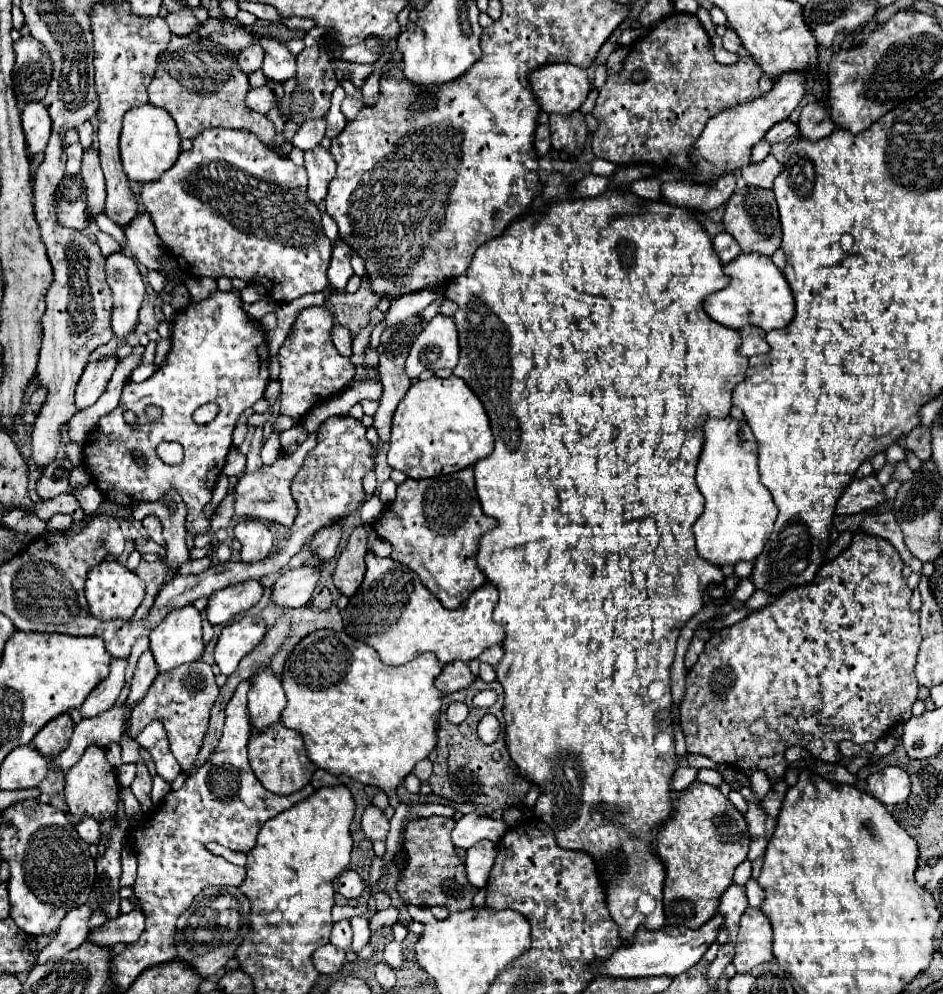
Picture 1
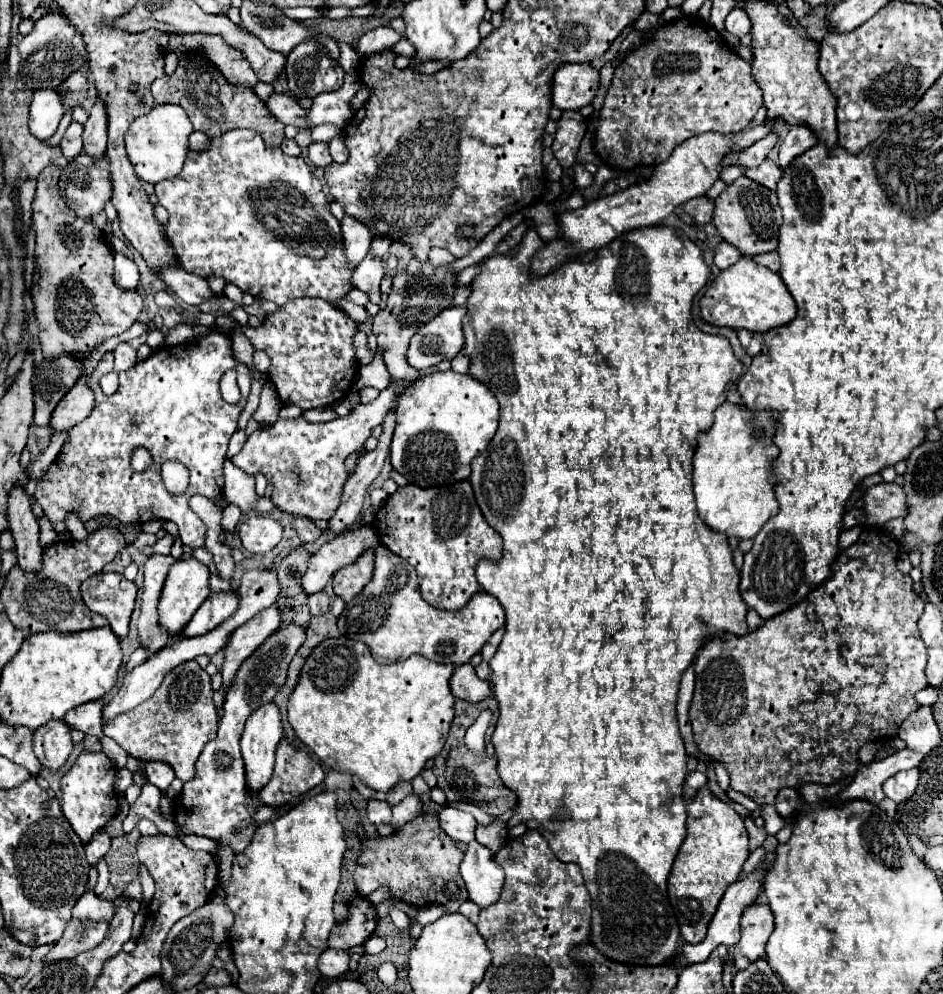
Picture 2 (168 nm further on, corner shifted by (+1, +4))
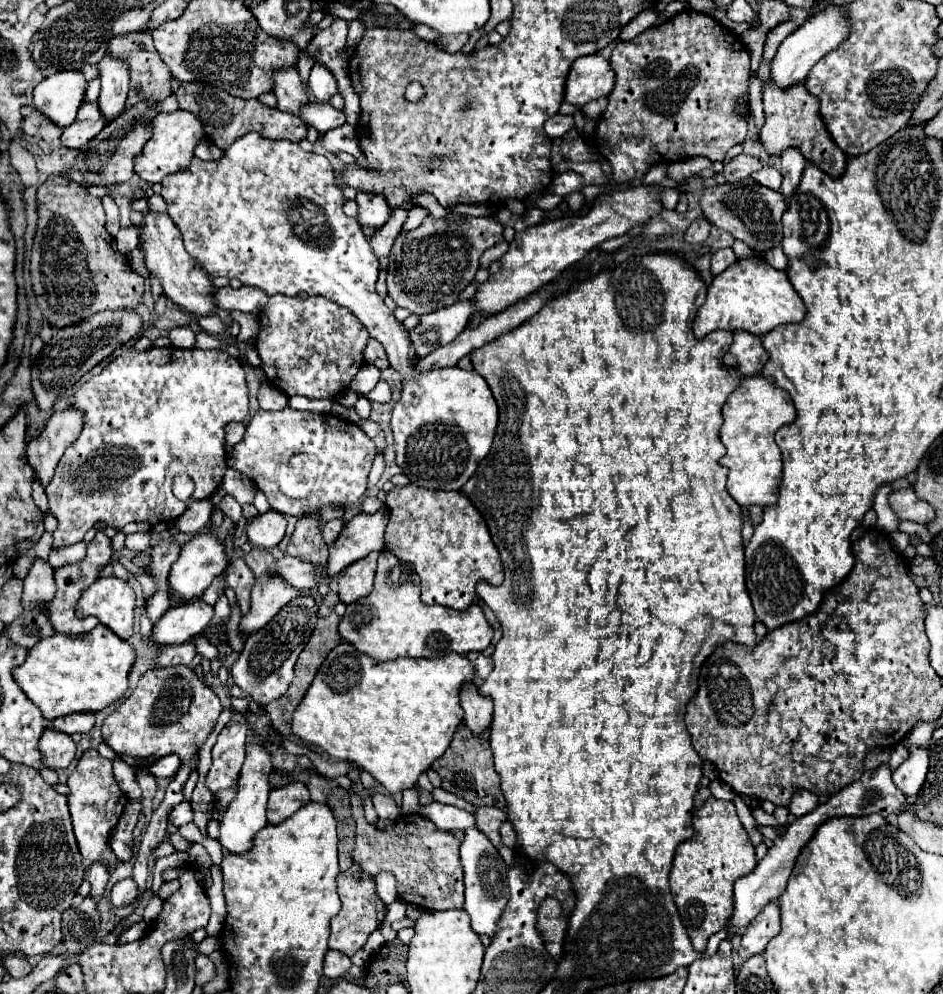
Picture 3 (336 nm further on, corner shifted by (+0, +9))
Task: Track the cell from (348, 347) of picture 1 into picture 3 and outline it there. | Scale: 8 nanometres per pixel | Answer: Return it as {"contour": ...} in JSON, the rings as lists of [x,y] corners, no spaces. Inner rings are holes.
{"contour":[[[371,338],[371,340],[369,340],[369,344],[367,344],[367,350],[365,350],[365,360],[367,360],[367,362],[371,362],[371,364],[375,364],[379,370],[389,368],[387,352],[385,352],[385,348],[383,348],[383,346],[381,346],[375,338]]]}

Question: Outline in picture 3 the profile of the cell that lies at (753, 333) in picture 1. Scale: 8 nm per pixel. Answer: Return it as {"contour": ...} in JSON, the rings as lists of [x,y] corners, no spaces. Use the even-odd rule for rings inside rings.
{"contour":[[[733,332],[733,344],[729,348],[729,354],[735,358],[737,370],[743,376],[759,374],[769,358],[761,344],[761,338],[749,332]]]}

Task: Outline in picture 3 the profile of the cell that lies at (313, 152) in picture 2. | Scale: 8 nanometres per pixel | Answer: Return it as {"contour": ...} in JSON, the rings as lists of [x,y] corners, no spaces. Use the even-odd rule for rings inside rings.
{"contour":[[[343,124],[339,128],[333,128],[329,132],[325,132],[321,136],[321,144],[325,150],[329,152],[347,152],[356,159],[356,163],[362,168],[370,169],[371,166],[366,160],[363,152],[359,148],[359,140],[357,140],[357,130],[351,124]]]}

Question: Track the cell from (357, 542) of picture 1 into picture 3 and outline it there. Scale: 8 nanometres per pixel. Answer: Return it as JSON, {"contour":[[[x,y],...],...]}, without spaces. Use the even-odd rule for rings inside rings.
{"contour":[[[371,552],[363,560],[357,560],[355,564],[349,564],[339,572],[339,598],[343,604],[353,604],[355,600],[365,598],[373,590],[373,578],[377,568],[377,556],[379,552]]]}

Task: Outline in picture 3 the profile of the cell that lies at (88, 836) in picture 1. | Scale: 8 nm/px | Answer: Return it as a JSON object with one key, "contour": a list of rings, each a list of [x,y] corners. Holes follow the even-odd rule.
{"contour":[[[99,862],[91,864],[87,880],[89,880],[89,884],[91,884],[91,892],[89,892],[89,896],[91,896],[95,902],[99,902],[101,896],[105,894],[105,886],[107,886],[107,880],[109,880],[107,868],[105,868],[103,864],[99,864]]]}

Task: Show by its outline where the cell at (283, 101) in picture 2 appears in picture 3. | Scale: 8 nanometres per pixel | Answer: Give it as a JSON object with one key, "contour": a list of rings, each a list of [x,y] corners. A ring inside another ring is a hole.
{"contour":[[[319,102],[307,104],[301,112],[301,118],[309,126],[315,126],[315,130],[319,130],[319,132],[327,132],[327,130],[343,126],[347,122],[345,110],[337,110],[331,104],[319,104]]]}

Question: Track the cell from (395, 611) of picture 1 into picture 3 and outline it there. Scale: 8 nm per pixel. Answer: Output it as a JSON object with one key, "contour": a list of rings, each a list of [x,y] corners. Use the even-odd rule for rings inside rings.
{"contour":[[[383,550],[379,556],[373,592],[347,606],[339,624],[339,636],[343,642],[353,644],[359,652],[379,662],[387,662],[401,656],[441,658],[449,652],[483,652],[491,644],[493,630],[479,604],[469,606],[465,612],[443,606],[425,606],[419,598],[419,576],[411,564],[401,562],[389,550]]]}

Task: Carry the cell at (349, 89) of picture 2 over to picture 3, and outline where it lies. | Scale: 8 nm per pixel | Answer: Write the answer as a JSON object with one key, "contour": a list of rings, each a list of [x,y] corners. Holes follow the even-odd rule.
{"contour":[[[315,64],[311,68],[307,84],[319,102],[329,102],[329,98],[337,92],[335,76],[331,76],[331,72],[327,72],[327,68],[323,68],[323,64]]]}

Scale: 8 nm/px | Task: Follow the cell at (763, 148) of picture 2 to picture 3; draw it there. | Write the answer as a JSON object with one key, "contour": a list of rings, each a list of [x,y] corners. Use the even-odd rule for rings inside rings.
{"contour":[[[739,154],[737,158],[733,158],[731,162],[725,164],[725,170],[723,170],[723,176],[725,176],[725,182],[727,184],[735,184],[747,176],[751,176],[753,172],[757,172],[761,168],[761,162],[753,156],[747,156],[747,154]]]}

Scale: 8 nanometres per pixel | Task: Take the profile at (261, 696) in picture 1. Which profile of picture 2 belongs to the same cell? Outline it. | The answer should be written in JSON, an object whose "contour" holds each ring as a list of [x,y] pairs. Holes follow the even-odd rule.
{"contour":[[[266,703],[252,711],[246,719],[246,729],[242,733],[242,757],[246,763],[248,787],[258,793],[274,769],[274,751],[278,741],[284,737],[282,715],[276,703]]]}

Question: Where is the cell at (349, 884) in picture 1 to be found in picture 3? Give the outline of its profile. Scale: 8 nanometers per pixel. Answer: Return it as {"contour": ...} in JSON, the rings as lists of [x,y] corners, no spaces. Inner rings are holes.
{"contour":[[[351,794],[351,814],[357,822],[355,828],[355,862],[371,876],[389,870],[397,878],[397,894],[409,904],[425,910],[451,910],[463,908],[463,866],[459,860],[459,838],[451,832],[435,828],[435,824],[419,814],[401,816],[393,830],[379,830],[365,822],[363,798]]]}

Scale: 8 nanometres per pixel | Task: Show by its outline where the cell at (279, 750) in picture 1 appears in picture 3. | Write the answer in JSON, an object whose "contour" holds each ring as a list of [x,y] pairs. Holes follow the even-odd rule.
{"contour":[[[291,782],[289,786],[273,790],[269,794],[269,804],[267,804],[269,824],[279,824],[287,820],[307,802],[309,802],[309,790],[301,782]]]}

